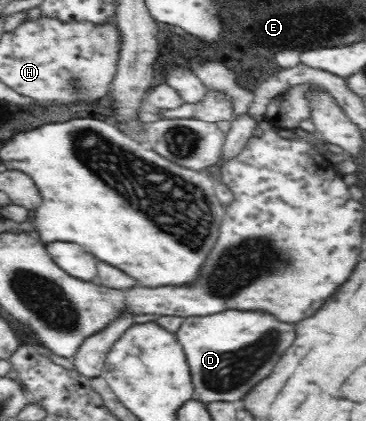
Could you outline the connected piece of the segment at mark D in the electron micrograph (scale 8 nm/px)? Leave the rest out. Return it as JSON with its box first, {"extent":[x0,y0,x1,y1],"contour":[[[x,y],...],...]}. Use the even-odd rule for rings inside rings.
{"extent":[178,309,296,401],"contour":[[[229,309],[204,317],[188,317],[178,331],[194,385],[204,401],[236,401],[250,387],[268,377],[274,361],[284,355],[284,349],[296,341],[296,324],[276,319],[264,310]]]}

